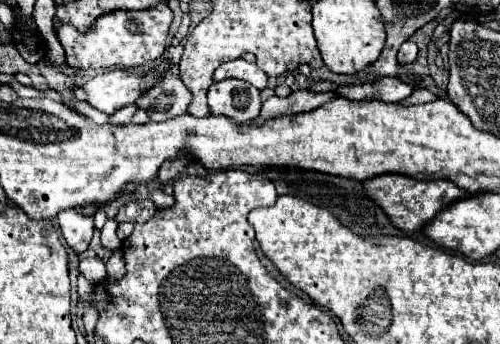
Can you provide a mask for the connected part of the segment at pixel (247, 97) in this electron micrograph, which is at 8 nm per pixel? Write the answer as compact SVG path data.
M229 78L211 84L207 98L213 114L223 114L237 122L255 120L261 110L259 90L243 80Z

